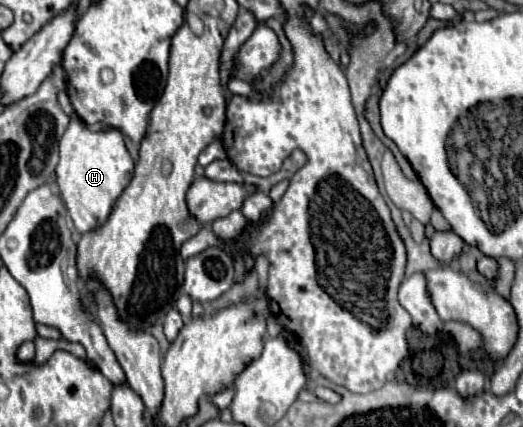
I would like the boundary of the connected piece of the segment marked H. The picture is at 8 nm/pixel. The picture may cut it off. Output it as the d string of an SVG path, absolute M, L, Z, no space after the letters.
M70 117L68 129L60 139L60 163L56 167L56 181L60 187L60 195L66 203L74 229L82 235L88 229L98 229L108 219L116 205L116 197L120 191L128 187L128 179L132 179L134 161L126 151L122 133L92 133L82 121Z

